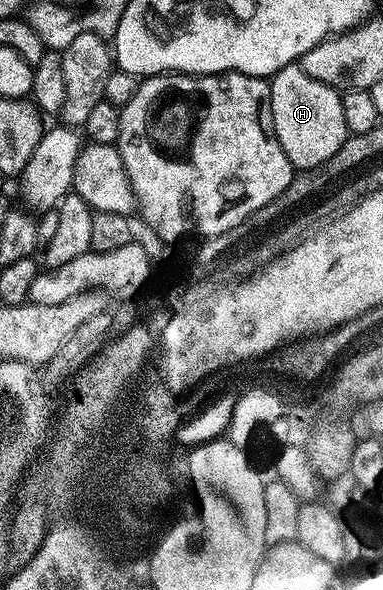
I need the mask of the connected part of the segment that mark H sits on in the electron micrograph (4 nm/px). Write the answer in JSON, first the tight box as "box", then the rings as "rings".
{"box":[269,63,349,170],"rings":[[[299,63],[286,65],[278,69],[270,78],[269,84],[271,87],[271,114],[273,115],[275,138],[281,143],[281,151],[285,151],[291,166],[296,170],[313,168],[332,159],[333,155],[341,150],[342,144],[349,136],[345,127],[345,111],[341,111],[343,99],[340,90],[313,79]]]}

